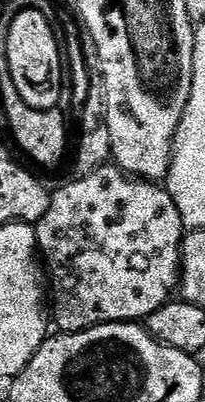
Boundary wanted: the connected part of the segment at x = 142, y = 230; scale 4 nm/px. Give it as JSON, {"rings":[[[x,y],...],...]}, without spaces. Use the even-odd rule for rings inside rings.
{"rings":[[[106,166],[95,170],[95,174],[78,176],[70,179],[70,184],[62,186],[58,192],[54,191],[49,198],[47,214],[36,224],[37,246],[40,259],[47,269],[47,284],[51,289],[51,320],[57,324],[62,333],[85,332],[88,328],[93,328],[96,324],[119,324],[122,322],[145,322],[148,321],[155,310],[159,310],[163,305],[170,303],[175,289],[179,284],[181,274],[181,244],[186,238],[187,229],[183,218],[179,214],[179,206],[171,198],[168,187],[152,180],[142,180],[134,178],[122,168],[116,166]]]}

